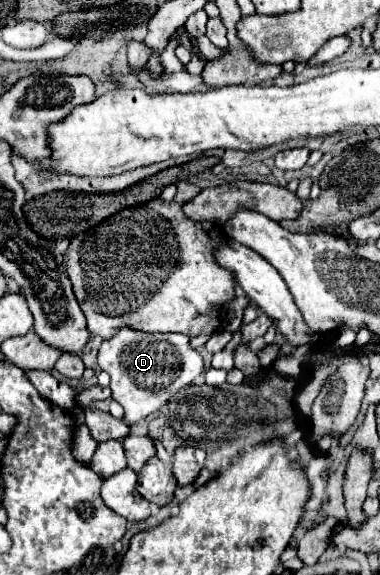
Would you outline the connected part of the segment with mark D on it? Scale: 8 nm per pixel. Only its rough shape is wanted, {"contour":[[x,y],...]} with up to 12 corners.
{"contour":[[121,328],[99,348],[125,424],[203,372],[183,334]]}

